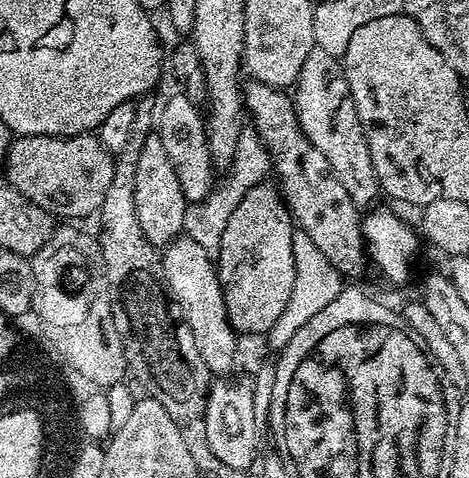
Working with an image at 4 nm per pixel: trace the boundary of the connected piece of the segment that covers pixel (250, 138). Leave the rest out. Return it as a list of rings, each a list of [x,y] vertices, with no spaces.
[[[251,127],[242,128],[240,138],[235,145],[235,152],[228,169],[221,175],[221,183],[214,184],[207,196],[201,201],[188,202],[183,213],[182,234],[198,243],[209,256],[215,257],[219,251],[219,243],[222,241],[223,228],[227,225],[227,219],[231,212],[242,201],[243,195],[254,186],[262,184],[271,171],[269,154],[258,135]]]

